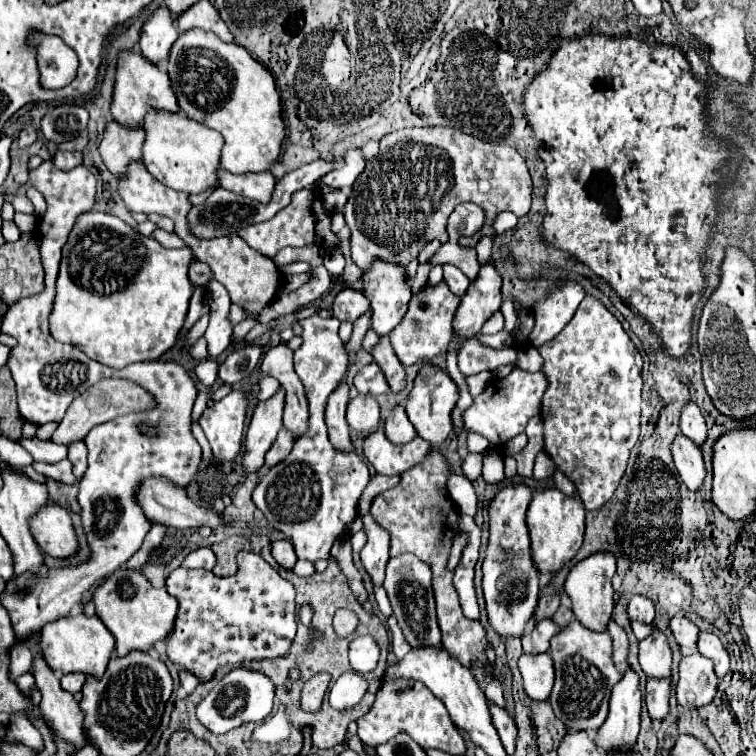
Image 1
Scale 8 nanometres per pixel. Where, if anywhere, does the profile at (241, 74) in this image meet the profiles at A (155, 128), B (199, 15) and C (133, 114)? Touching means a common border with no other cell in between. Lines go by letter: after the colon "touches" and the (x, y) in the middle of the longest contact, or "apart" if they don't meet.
A: touches (210, 129)
B: touches (208, 31)
C: touches (172, 89)

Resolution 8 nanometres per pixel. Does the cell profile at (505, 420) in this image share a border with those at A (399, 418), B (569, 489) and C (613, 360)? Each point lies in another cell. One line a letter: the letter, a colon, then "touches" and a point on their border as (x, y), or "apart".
A: apart
B: apart
C: touches (544, 392)

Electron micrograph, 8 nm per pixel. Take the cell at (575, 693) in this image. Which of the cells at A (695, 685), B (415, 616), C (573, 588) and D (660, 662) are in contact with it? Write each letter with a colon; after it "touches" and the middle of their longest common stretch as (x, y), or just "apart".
A: apart
B: apart
C: touches (589, 628)
D: apart

